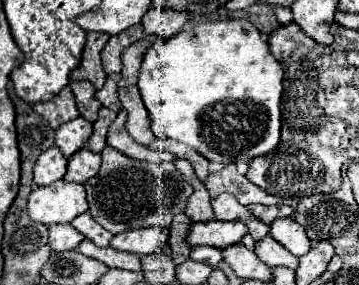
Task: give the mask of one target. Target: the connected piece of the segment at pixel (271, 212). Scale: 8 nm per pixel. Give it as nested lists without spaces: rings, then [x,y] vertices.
[[[252,204],[248,206],[250,212],[260,218],[262,222],[266,224],[272,224],[276,218],[286,218],[286,216],[292,216],[292,208],[290,206],[264,206],[264,204]]]

